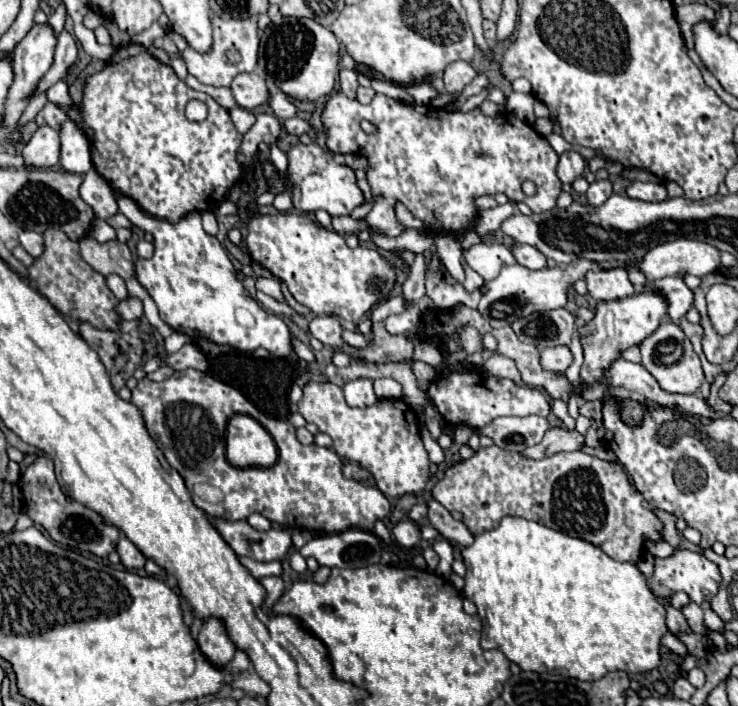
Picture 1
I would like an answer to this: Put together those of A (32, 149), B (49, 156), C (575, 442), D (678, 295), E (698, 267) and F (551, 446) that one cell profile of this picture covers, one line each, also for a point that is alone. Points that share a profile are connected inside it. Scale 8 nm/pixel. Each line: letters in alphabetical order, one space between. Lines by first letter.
A B
C F
D
E

